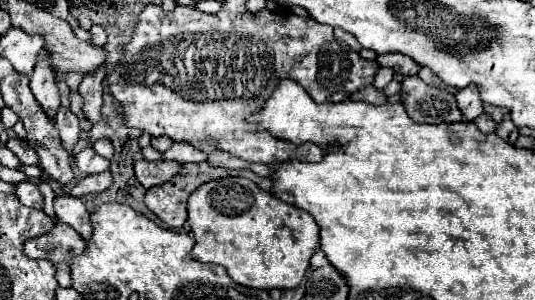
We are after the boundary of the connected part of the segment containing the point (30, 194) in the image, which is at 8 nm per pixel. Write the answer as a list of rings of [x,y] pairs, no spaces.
[[[22,181],[22,183],[18,183],[18,187],[16,187],[16,197],[18,197],[20,203],[26,205],[26,207],[32,207],[32,209],[38,209],[38,211],[44,209],[44,195],[40,193],[40,189],[38,189],[32,181]]]

